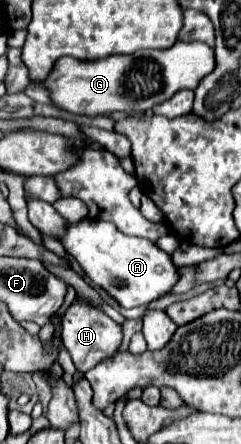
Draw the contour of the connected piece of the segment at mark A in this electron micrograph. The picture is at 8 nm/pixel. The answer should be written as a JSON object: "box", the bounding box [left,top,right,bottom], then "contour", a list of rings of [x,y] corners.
{"box":[61,219,181,309],"contour":[[[85,219],[79,223],[69,223],[69,233],[61,239],[61,243],[67,253],[79,261],[89,279],[103,287],[125,309],[149,305],[151,301],[169,295],[181,277],[169,253],[161,251],[155,243],[143,237],[129,237],[119,233],[119,229],[107,221]]]}

